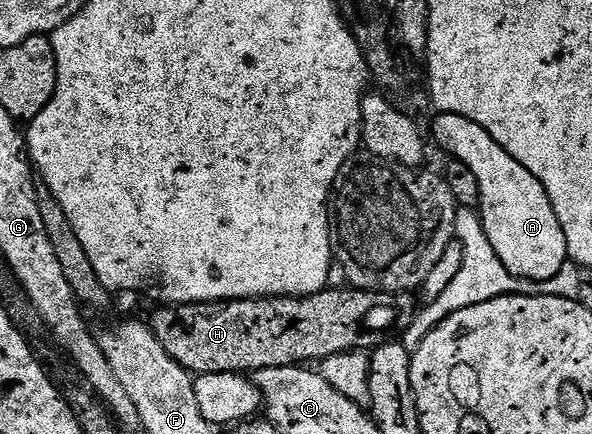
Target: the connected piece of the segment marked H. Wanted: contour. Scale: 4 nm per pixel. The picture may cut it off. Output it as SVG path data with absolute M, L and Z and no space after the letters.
M327 287L307 297L252 297L245 301L197 301L195 305L166 303L158 307L162 309L155 311L154 318L149 318L148 324L153 329L156 339L160 339L164 351L168 351L168 355L172 359L176 359L176 363L183 365L187 373L191 375L200 373L240 373L246 375L251 371L267 369L268 367L284 367L285 365L297 365L299 363L318 363L324 357L331 357L337 353L351 353L353 349L363 351L379 349L381 345L389 345L395 338L403 334L412 323L416 314L416 306L414 307L413 296L410 293L369 293L363 289L355 289L353 287L345 287L346 289L334 288Z

